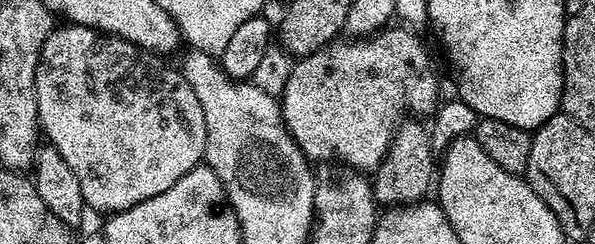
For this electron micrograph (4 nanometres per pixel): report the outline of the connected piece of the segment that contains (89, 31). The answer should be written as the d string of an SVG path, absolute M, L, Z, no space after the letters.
M59 25L52 29L41 48L35 77L42 137L61 152L73 176L77 176L88 211L128 210L133 204L141 204L141 200L161 196L185 172L200 165L207 153L205 112L201 112L193 88L189 88L185 76L176 67L174 70L163 63L166 61L148 56L132 42L101 34L88 26Z

